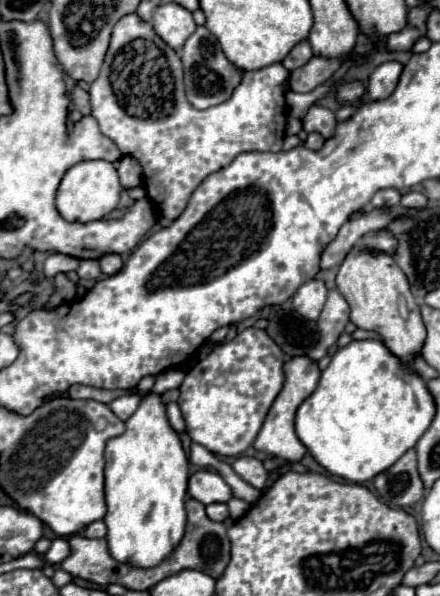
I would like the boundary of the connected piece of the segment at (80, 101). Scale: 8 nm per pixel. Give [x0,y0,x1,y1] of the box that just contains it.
[72,87,90,115]

